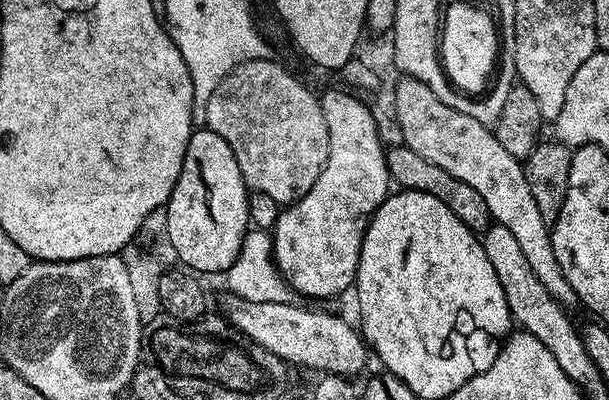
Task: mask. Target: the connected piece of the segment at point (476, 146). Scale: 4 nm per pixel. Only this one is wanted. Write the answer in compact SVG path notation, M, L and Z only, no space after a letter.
M401 75L396 84L396 93L392 96L394 115L402 128L405 138L404 146L414 150L419 157L426 159L446 170L461 182L474 186L482 194L483 201L489 210L491 219L501 224L514 234L523 256L527 257L535 277L544 285L549 294L563 306L575 305L577 294L566 280L562 268L554 256L551 244L551 231L546 222L542 222L537 203L530 194L529 183L524 173L525 165L514 158L514 154L502 150L495 131L489 125L478 122L478 118L470 118L470 114L462 114L462 110L454 110L454 106L446 106L422 82L413 76Z

